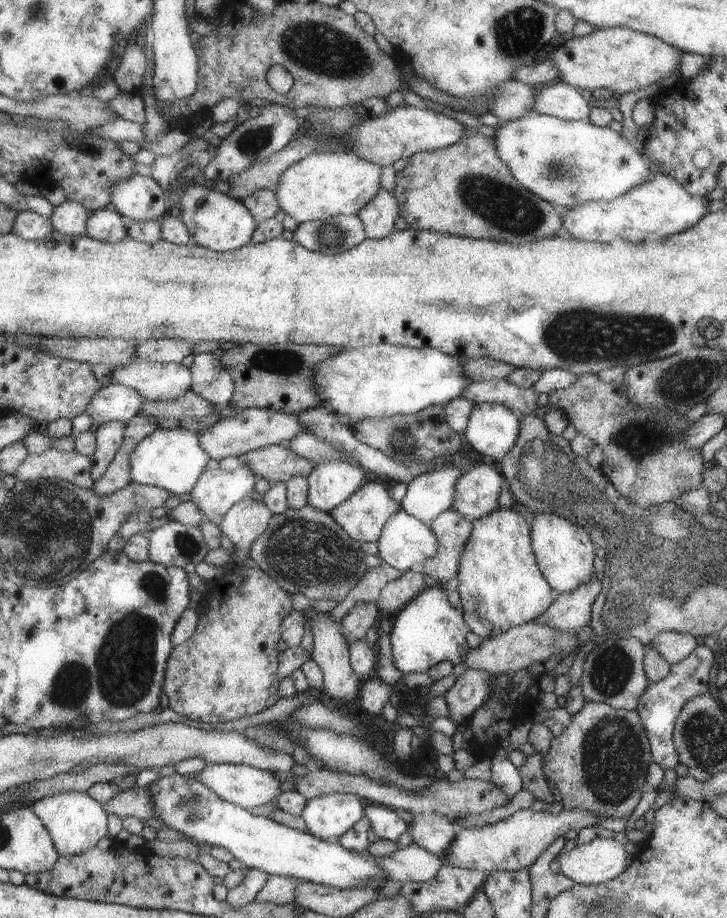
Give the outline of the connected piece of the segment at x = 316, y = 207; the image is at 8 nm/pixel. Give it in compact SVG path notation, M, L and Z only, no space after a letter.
M312 153L294 163L274 188L278 204L300 225L334 215L356 215L381 190L382 168L353 153Z

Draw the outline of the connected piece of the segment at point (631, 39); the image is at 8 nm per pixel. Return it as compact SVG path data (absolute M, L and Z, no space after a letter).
M624 27L595 29L590 34L570 38L547 59L558 68L558 81L578 90L604 89L620 92L646 88L680 69L682 51L658 37Z

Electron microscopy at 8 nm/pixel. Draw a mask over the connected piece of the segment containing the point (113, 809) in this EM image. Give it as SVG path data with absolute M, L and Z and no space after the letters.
M148 787L126 789L116 795L112 802L105 805L106 812L117 814L123 820L126 817L136 817L140 820L154 818L154 800L148 792Z

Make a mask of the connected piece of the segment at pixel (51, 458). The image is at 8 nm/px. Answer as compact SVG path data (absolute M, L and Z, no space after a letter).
M56 449L30 454L15 474L19 482L40 482L40 480L70 481L85 489L95 488L97 480L93 475L93 460L77 450Z

